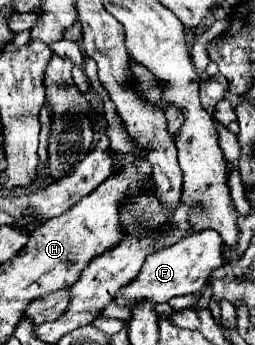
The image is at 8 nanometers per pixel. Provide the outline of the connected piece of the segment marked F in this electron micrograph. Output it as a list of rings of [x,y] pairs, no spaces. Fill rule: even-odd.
[[[201,231],[201,235],[191,233],[183,239],[179,239],[175,245],[163,247],[163,249],[147,255],[139,275],[131,283],[121,287],[113,295],[113,301],[121,307],[133,307],[141,301],[149,301],[153,305],[159,305],[159,303],[167,303],[169,299],[179,297],[179,295],[199,293],[205,287],[211,271],[217,269],[221,263],[223,263],[221,237],[215,231]]]

